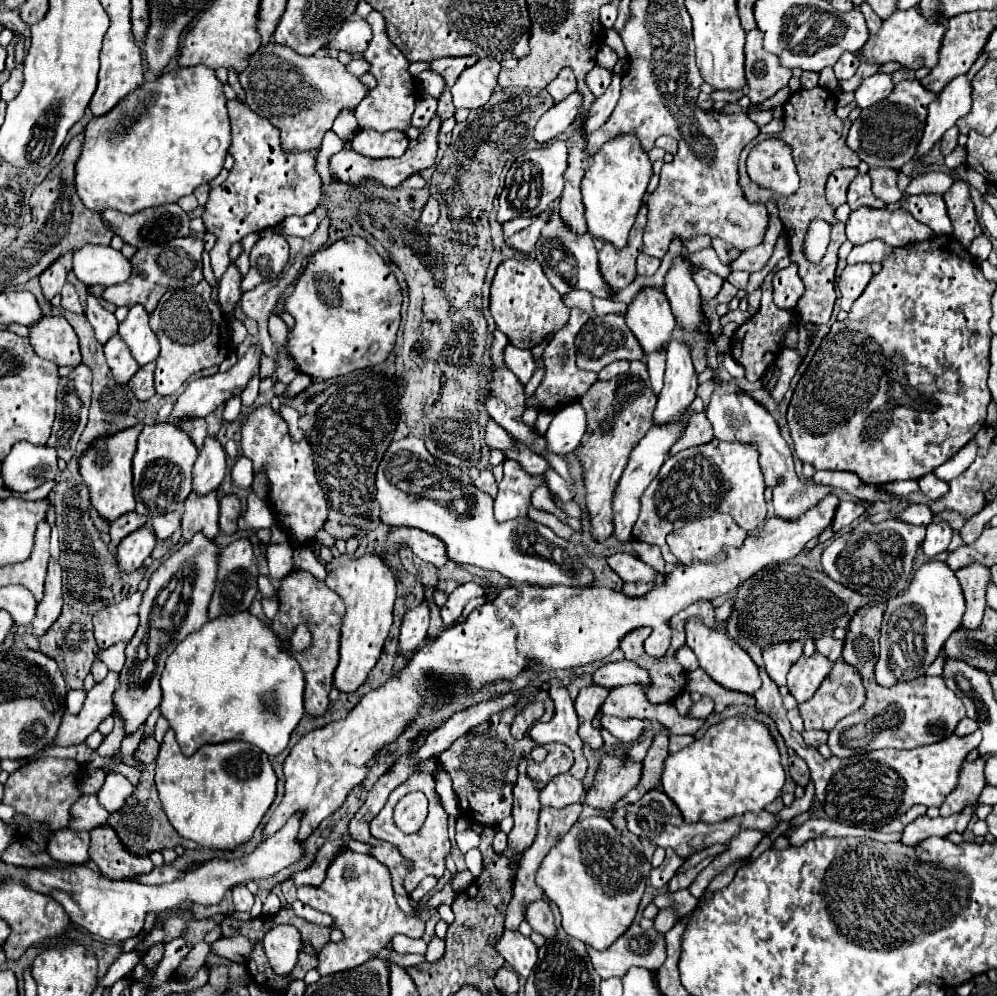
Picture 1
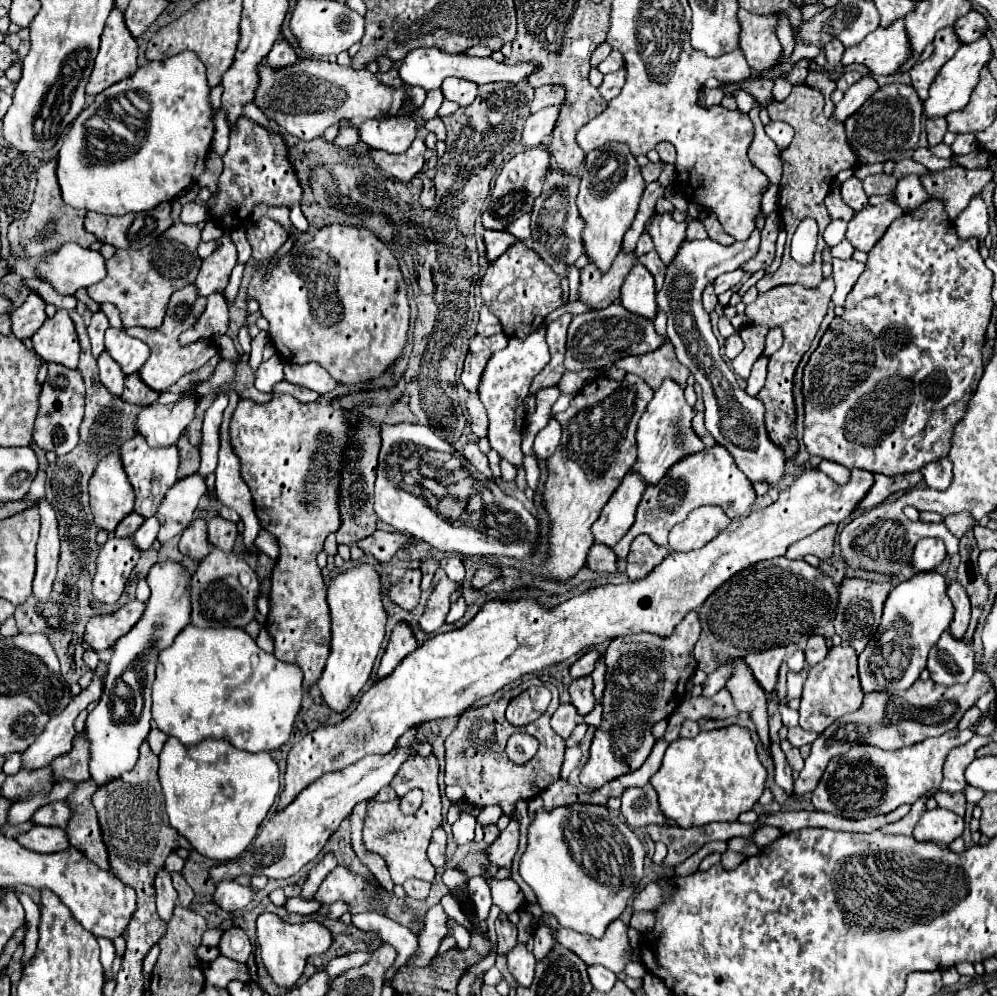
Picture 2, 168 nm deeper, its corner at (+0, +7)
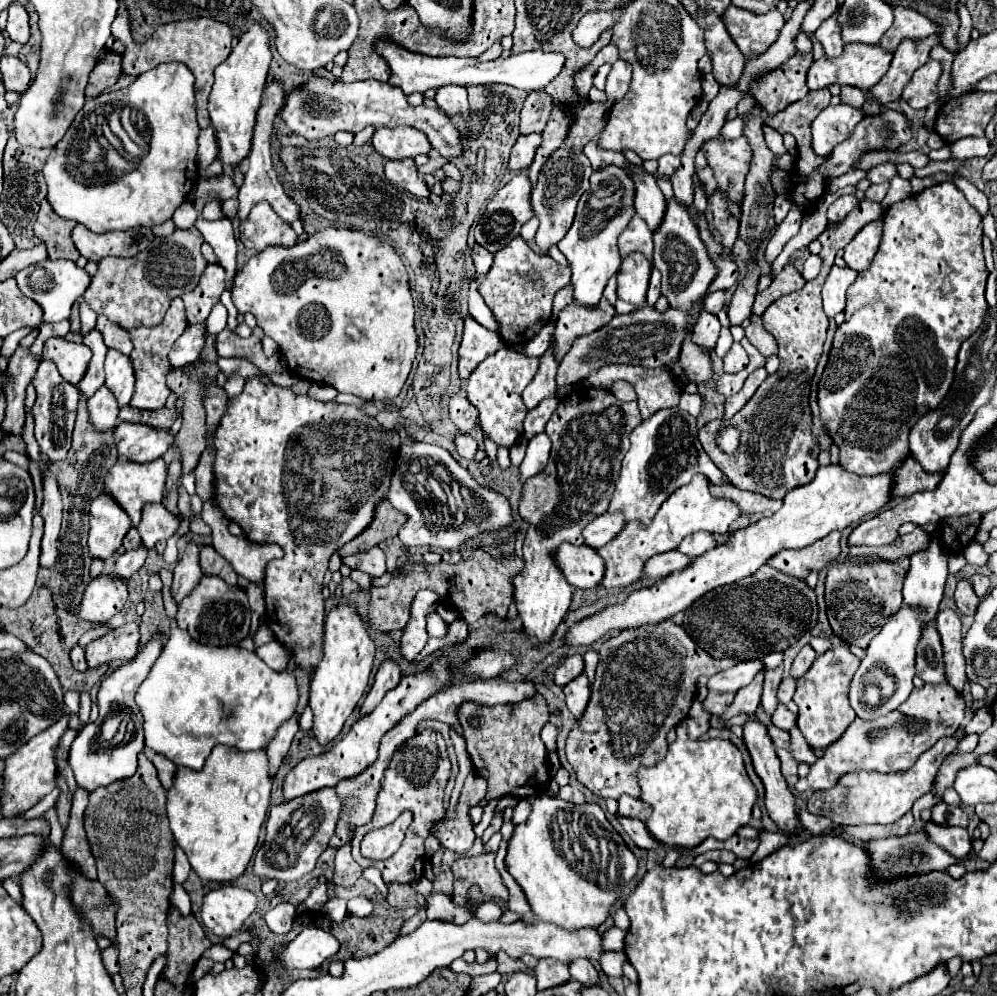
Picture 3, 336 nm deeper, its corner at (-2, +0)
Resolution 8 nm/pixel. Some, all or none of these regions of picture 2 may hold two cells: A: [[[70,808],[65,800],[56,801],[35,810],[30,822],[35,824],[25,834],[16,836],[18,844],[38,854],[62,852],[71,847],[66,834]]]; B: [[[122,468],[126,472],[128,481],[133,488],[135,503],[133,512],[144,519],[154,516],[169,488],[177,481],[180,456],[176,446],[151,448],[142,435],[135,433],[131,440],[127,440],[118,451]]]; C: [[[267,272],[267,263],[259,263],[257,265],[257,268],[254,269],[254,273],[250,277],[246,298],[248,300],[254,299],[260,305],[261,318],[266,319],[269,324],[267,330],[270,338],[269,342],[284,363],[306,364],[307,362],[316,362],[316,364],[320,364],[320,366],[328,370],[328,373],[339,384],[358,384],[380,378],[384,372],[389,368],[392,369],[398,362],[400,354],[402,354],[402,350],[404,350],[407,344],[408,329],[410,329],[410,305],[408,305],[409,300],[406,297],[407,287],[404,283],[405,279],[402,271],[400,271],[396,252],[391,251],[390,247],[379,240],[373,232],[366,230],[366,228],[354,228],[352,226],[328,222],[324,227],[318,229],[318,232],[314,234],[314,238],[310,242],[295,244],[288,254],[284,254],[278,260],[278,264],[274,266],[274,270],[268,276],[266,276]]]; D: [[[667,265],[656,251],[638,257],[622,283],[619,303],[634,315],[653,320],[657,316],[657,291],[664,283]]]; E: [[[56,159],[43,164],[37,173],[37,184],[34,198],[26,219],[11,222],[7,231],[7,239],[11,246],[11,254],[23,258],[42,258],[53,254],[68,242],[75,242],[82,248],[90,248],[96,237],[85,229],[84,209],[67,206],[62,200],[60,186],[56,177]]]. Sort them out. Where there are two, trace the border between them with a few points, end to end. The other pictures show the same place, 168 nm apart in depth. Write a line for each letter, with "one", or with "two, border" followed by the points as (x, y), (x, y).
A: two, border (35, 825), (52, 825), (64, 829)
B: one
C: one
D: two, border (638, 261), (653, 277), (656, 291)
E: one

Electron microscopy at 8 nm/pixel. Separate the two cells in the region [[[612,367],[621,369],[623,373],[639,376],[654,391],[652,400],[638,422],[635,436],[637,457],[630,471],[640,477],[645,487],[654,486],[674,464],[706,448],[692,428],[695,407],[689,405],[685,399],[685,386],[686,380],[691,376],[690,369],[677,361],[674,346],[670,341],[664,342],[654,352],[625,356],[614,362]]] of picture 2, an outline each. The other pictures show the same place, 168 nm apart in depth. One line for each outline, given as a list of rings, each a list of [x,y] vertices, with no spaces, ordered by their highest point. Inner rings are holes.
[[[670,341],[664,342],[654,352],[636,356],[625,356],[614,362],[612,367],[621,369],[623,373],[634,374],[649,384],[653,391],[658,390],[663,380],[672,379],[676,384],[685,389],[690,369],[677,361],[674,355],[674,346]]]
[[[672,379],[663,380],[660,388],[654,391],[652,400],[638,422],[635,436],[637,457],[630,471],[640,477],[645,487],[658,484],[680,460],[705,450],[706,446],[692,428],[694,411],[695,407],[689,405],[685,399],[685,389]]]

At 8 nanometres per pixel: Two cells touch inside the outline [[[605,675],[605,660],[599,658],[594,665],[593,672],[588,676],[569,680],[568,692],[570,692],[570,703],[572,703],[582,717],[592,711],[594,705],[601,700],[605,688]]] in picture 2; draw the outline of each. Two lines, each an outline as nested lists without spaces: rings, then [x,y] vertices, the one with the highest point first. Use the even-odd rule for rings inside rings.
[[[599,658],[597,663],[594,665],[594,670],[589,676],[593,680],[593,695],[596,701],[599,702],[602,698],[602,694],[605,688],[605,675],[606,675],[606,664],[605,660]]]
[[[589,675],[578,679],[570,679],[568,692],[570,692],[570,703],[582,717],[592,711],[594,705],[598,703],[593,695],[593,680]]]

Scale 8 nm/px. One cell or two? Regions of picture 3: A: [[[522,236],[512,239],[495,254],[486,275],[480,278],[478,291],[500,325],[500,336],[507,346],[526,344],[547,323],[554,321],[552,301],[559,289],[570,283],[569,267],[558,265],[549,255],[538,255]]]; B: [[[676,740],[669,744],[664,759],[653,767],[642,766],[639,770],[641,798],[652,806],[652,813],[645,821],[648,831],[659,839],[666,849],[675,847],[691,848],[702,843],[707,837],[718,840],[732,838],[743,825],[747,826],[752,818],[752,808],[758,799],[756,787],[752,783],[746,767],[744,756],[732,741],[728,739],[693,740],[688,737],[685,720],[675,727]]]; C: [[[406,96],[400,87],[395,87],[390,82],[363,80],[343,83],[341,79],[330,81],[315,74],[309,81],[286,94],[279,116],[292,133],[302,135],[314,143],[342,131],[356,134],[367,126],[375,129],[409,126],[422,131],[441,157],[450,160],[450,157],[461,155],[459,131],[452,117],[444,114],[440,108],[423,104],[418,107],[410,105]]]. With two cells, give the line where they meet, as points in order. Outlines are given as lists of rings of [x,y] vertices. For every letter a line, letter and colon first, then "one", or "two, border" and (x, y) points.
A: one
B: one
C: one

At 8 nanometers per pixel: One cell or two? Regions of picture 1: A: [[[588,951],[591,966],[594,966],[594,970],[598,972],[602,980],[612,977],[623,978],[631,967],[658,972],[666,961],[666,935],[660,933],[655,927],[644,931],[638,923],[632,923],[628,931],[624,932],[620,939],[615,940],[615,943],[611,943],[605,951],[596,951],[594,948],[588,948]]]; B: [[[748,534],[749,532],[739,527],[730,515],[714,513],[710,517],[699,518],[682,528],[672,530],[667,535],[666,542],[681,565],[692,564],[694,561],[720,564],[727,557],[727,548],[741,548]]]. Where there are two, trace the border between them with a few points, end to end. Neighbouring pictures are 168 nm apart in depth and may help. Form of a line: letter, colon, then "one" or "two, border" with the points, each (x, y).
A: one
B: one

